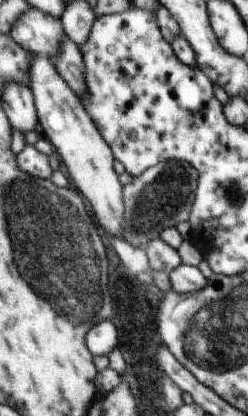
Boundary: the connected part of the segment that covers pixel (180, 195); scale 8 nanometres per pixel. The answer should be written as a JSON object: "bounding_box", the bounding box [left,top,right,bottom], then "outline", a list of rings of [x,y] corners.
{"bounding_box":[121,160,198,248],"outline":[[[165,160],[149,167],[141,175],[133,178],[131,183],[124,186],[125,225],[121,229],[121,237],[135,248],[144,248],[149,241],[159,238],[159,233],[167,227],[176,227],[181,221],[188,221],[190,210],[195,199],[195,190],[198,181],[197,170],[185,160]]]}

